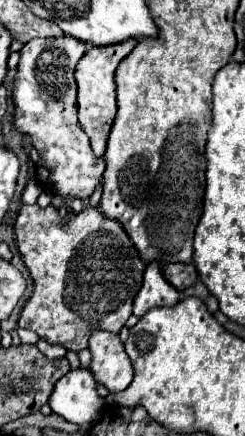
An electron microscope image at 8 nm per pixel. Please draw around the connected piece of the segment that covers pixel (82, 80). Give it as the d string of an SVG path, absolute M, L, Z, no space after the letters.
M135 40L121 42L119 46L105 46L105 48L91 48L81 60L75 70L77 86L79 86L79 124L83 132L91 140L91 148L97 156L105 154L107 138L113 126L113 118L117 114L117 100L115 100L115 70L121 60L137 46Z

